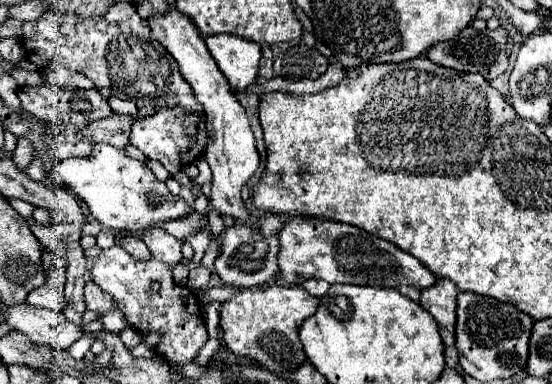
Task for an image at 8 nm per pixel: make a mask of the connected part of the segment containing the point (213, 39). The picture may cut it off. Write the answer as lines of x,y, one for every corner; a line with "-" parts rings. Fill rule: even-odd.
225,34
207,36
205,42
219,70
235,92
241,92
255,82
261,60
261,48
257,44
251,44
239,36

